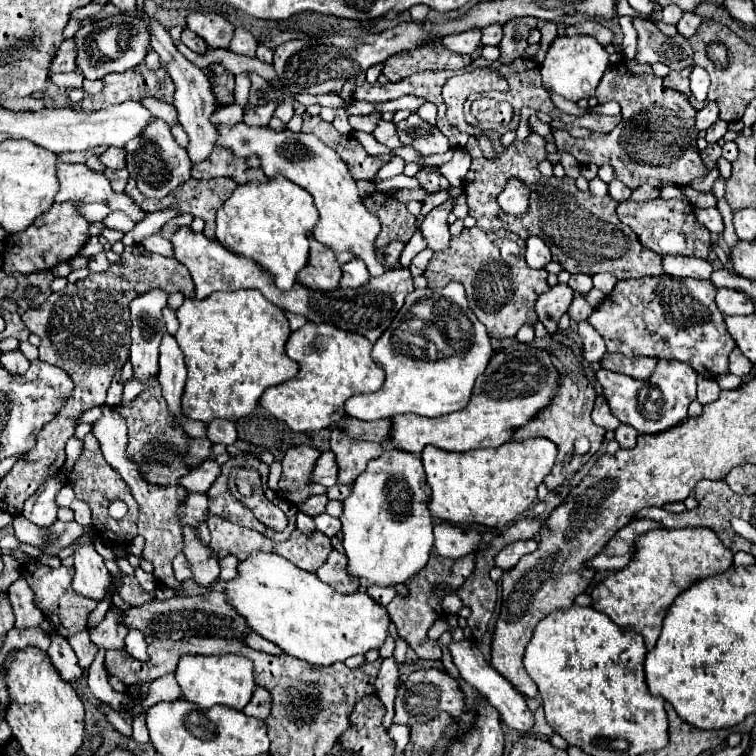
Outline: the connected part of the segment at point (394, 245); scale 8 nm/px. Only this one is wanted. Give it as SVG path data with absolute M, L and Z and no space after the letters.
M392 241L392 243L386 247L386 251L384 251L384 263L390 265L390 267L396 267L402 249L404 249L404 243L402 243L402 241Z

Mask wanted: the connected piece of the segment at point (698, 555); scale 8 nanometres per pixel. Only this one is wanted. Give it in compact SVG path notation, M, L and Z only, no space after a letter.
M704 527L648 531L636 539L636 555L630 565L592 591L592 607L606 613L616 625L644 635L646 649L654 649L672 601L694 581L724 573L732 567L732 557L734 553L720 543L718 535Z

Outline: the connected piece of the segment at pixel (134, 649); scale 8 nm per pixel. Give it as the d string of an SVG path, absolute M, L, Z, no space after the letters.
M130 631L128 635L126 635L126 651L128 651L128 655L132 655L134 659L138 659L138 661L146 661L148 659L148 653L146 653L146 641L144 641L144 635L140 633L140 631Z

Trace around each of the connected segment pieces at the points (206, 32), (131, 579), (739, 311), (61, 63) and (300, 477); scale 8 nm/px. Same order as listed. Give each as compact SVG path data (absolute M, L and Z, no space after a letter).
M192 12L186 17L186 27L204 37L212 49L226 49L234 35L234 25L216 13Z
M124 573L120 575L118 595L120 595L128 605L132 605L132 607L140 607L140 605L144 605L144 603L148 603L148 601L154 599L154 593L144 591L144 589L140 587L140 583L136 581L134 575L124 575Z
M718 289L716 305L724 315L750 315L754 313L754 305L742 291Z
M66 39L58 51L56 51L56 57L50 65L50 71L52 73L70 73L76 69L76 41L74 39Z
M298 445L298 447L288 449L282 459L280 489L296 491L300 485L310 483L308 477L312 473L312 467L318 457L320 457L320 451L314 447L308 447L308 445Z

